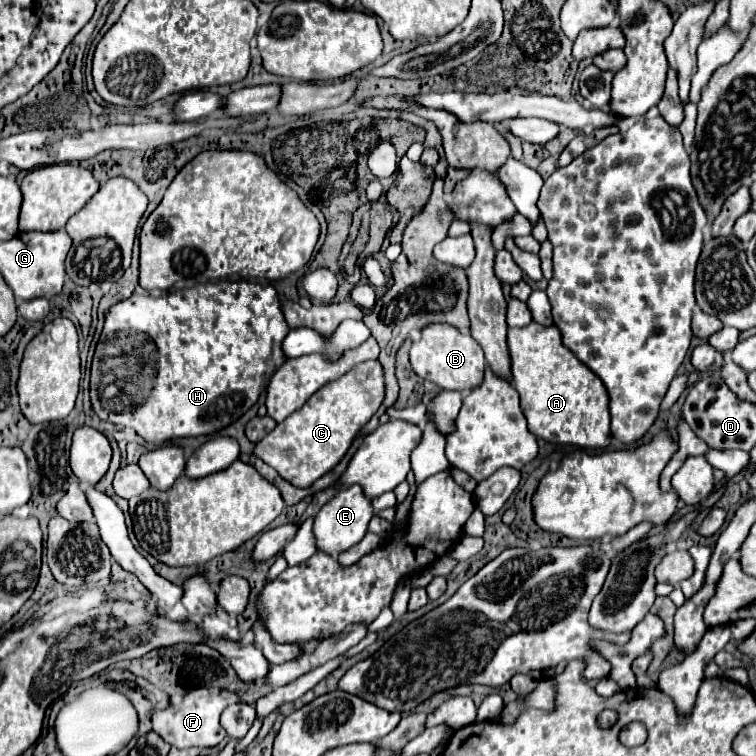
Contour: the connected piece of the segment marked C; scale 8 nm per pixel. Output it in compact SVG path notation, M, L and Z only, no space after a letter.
M364 361L356 367L352 367L348 373L344 373L340 379L330 381L322 389L318 389L298 411L294 411L290 417L286 417L282 423L276 425L272 433L268 433L256 447L254 455L260 457L266 465L274 467L282 479L292 483L294 487L308 489L314 481L318 481L324 473L332 471L340 459L350 449L354 437L358 431L372 419L372 415L378 411L380 403L384 399L384 373L378 361Z

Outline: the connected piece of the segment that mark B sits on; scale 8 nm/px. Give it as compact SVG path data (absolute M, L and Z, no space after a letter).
M428 325L420 331L420 339L412 343L410 347L410 365L412 371L416 371L418 377L428 379L442 389L454 389L454 391L466 391L484 379L484 369L486 369L486 359L482 353L482 347L470 337L462 335L456 327L452 325Z

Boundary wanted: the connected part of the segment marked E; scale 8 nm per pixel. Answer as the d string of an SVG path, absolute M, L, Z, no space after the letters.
M350 485L350 487L340 489L316 515L314 535L316 535L318 551L324 551L328 555L338 555L338 553L350 549L352 545L360 543L362 537L366 535L366 529L368 529L368 523L372 517L374 517L372 499L368 499L364 495L364 489L360 485Z

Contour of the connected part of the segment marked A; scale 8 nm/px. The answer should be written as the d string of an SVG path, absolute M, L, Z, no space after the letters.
M530 323L522 329L508 329L508 349L512 361L512 385L520 393L522 413L528 421L528 429L538 439L544 439L554 445L574 445L580 449L606 449L612 441L608 423L608 393L604 383L582 363L574 357L570 349L564 347L562 335L556 325L544 327L538 323Z

